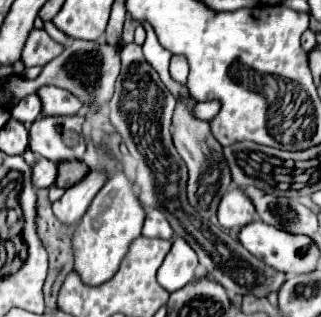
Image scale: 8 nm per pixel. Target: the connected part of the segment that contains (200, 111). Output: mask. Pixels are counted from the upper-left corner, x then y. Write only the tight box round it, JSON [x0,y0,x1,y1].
[192,102,220,120]

